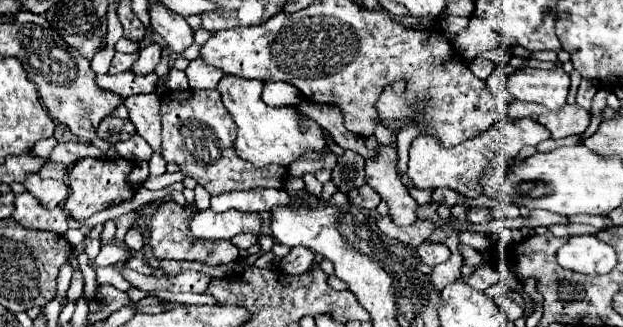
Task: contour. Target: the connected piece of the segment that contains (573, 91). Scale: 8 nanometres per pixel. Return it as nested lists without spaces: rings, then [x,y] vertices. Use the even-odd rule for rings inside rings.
[[[574,69],[570,74],[571,85],[570,85],[569,94],[566,100],[568,104],[576,103],[576,95],[577,95],[578,86],[581,82],[581,79],[582,77],[580,73],[576,69]]]

